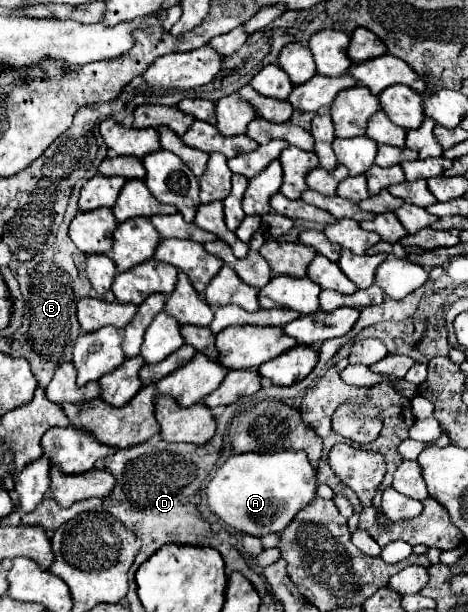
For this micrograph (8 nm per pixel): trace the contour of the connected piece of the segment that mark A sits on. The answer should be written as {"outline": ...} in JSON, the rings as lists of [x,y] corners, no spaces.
{"outline":[[[277,451],[277,453],[241,453],[231,455],[225,465],[221,465],[215,473],[215,477],[207,485],[207,497],[209,497],[209,509],[227,525],[255,535],[263,537],[267,533],[281,533],[293,517],[305,509],[317,495],[317,471],[311,467],[307,453],[303,451]]]}

